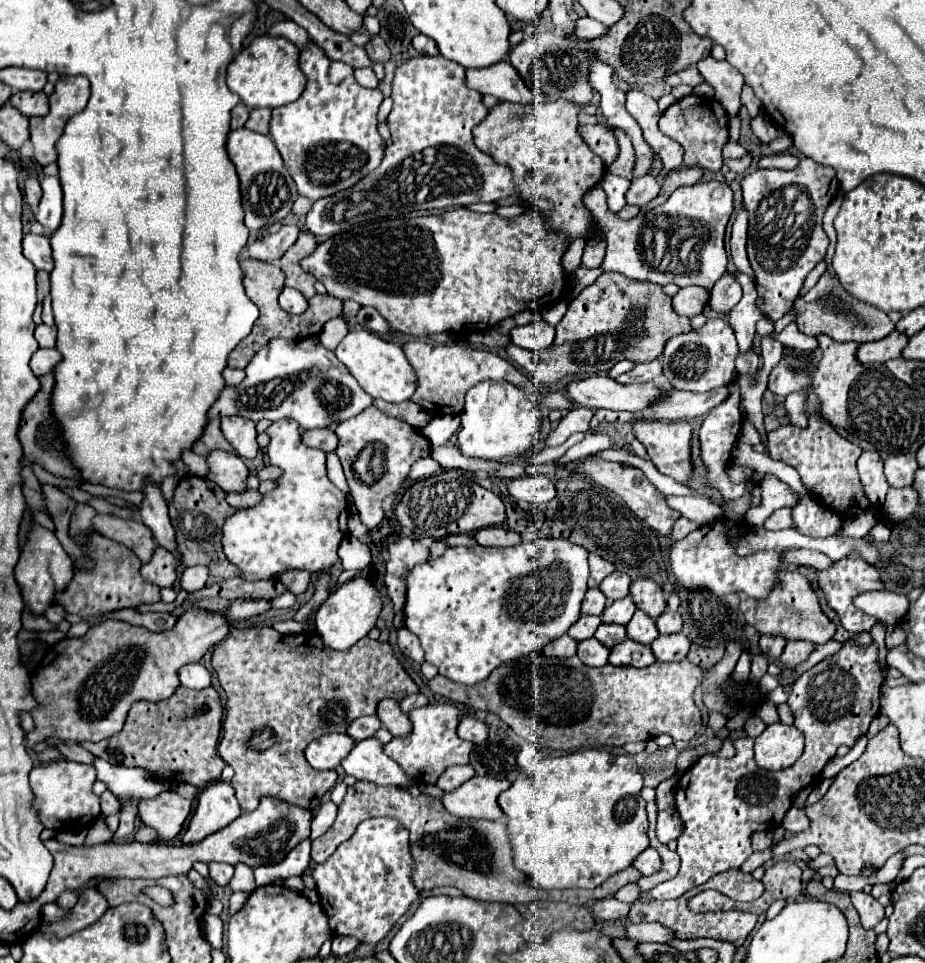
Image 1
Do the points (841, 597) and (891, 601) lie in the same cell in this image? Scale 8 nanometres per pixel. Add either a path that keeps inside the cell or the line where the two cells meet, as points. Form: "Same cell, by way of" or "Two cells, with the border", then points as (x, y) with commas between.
Two cells, with the border (879, 622), (878, 619), (867, 616), (864, 613), (864, 611), (859, 610), (853, 604), (853, 598), (866, 591), (879, 591), (885, 589)

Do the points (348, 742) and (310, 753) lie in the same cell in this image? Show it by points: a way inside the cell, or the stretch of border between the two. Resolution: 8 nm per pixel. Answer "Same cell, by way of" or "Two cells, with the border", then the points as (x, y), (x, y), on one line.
Same cell, by way of (328, 745)

